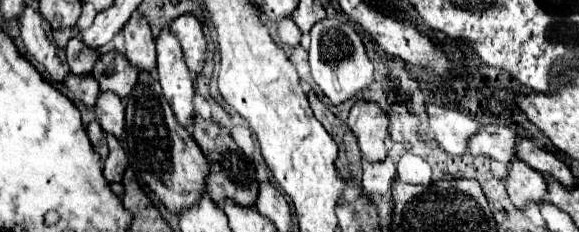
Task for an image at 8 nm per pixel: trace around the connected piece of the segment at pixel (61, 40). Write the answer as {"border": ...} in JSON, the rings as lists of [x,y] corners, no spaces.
{"border":[[[73,27],[73,29],[59,29],[59,31],[53,31],[55,43],[57,43],[61,49],[65,49],[67,41],[69,41],[71,37],[75,37],[75,35],[77,35],[77,27]]]}

